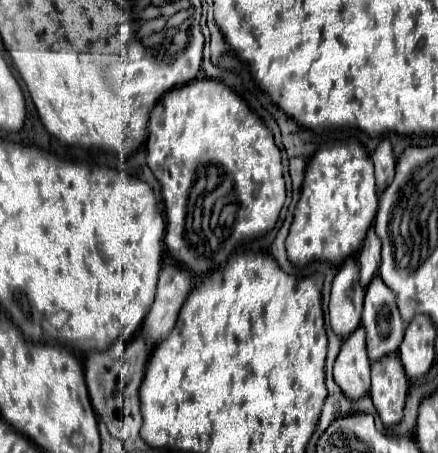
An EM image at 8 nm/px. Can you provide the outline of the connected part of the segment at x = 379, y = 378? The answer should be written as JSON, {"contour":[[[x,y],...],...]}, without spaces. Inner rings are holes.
{"contour":[[[397,353],[385,355],[371,365],[371,399],[387,427],[397,425],[403,419],[407,389],[409,379]]]}

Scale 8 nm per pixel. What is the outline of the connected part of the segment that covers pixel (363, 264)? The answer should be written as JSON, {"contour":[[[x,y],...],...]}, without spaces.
{"contour":[[[371,227],[367,231],[367,237],[365,237],[361,253],[359,253],[359,267],[361,267],[359,279],[361,279],[361,285],[367,285],[371,281],[371,277],[377,273],[379,263],[381,263],[381,241],[375,235],[375,229]]]}

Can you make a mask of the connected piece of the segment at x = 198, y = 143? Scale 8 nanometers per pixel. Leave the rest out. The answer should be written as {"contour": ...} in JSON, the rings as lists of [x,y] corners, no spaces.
{"contour":[[[195,79],[163,95],[153,107],[146,140],[147,163],[161,183],[169,253],[189,271],[207,273],[227,261],[231,251],[251,235],[269,233],[285,203],[285,179],[279,147],[265,123],[249,109],[243,97],[217,79]]]}

